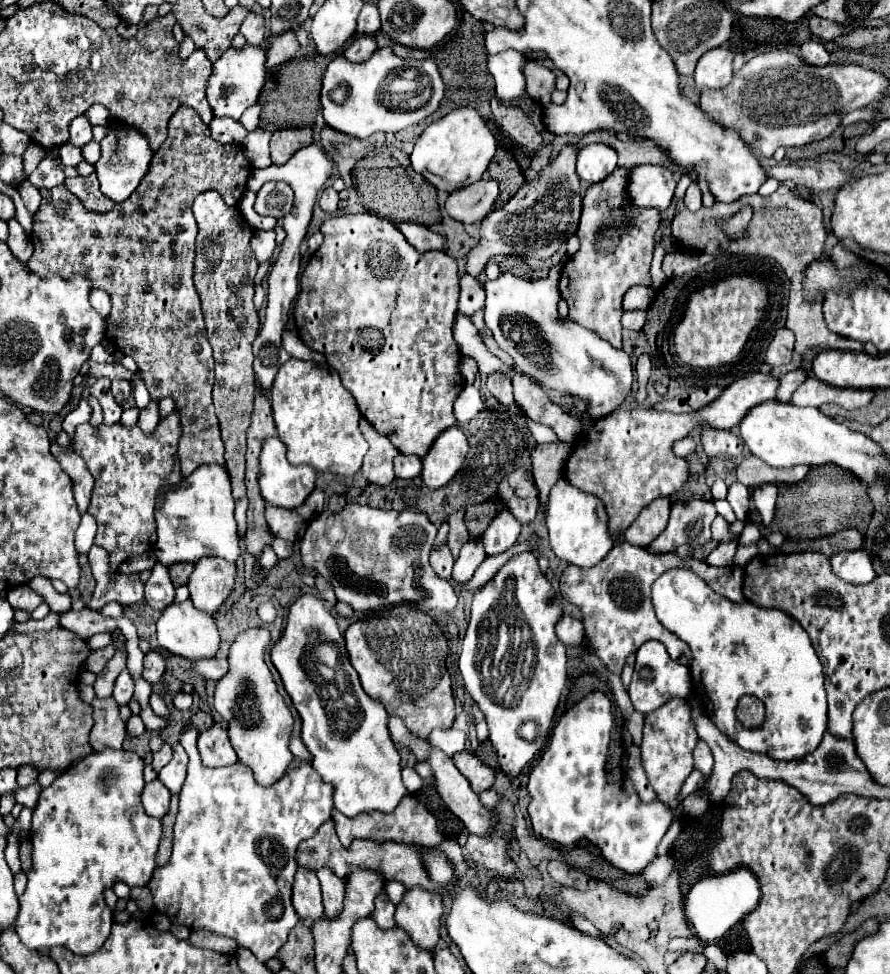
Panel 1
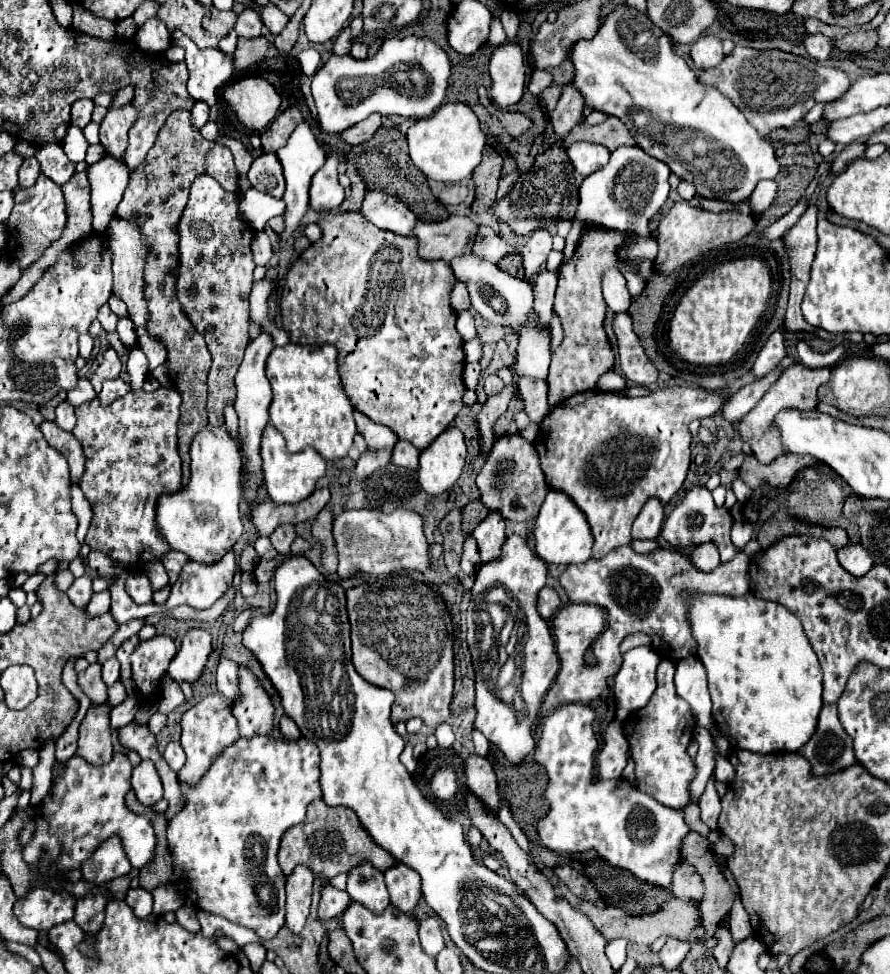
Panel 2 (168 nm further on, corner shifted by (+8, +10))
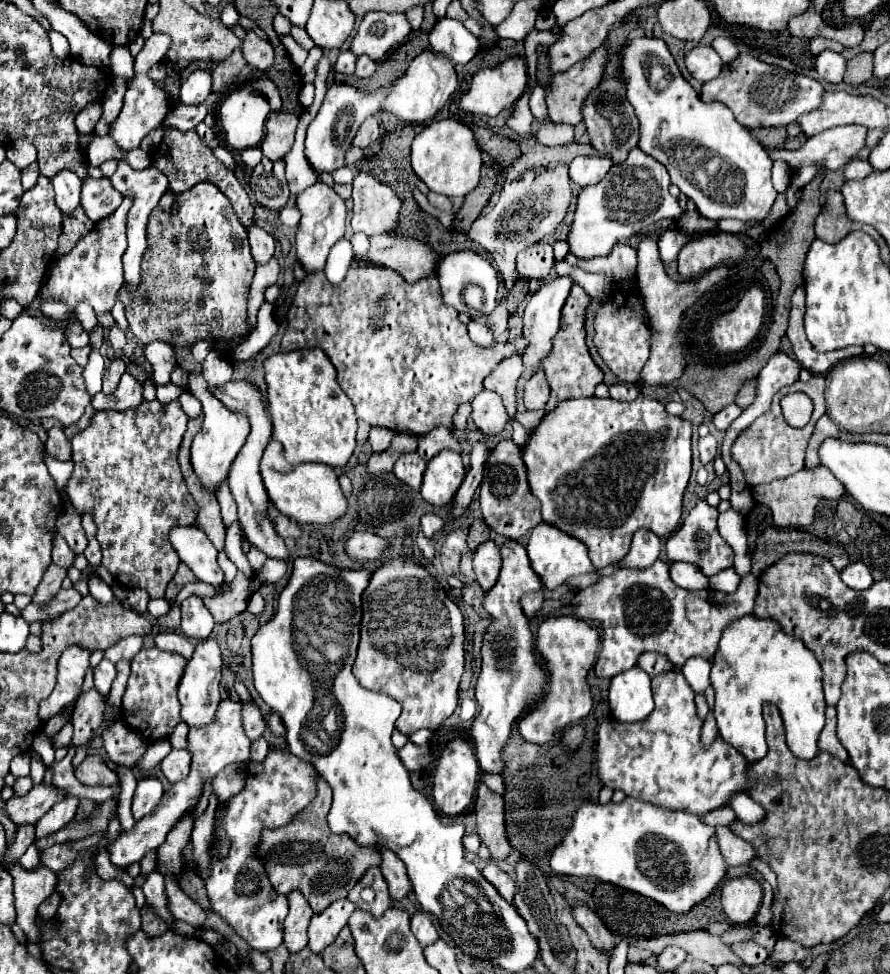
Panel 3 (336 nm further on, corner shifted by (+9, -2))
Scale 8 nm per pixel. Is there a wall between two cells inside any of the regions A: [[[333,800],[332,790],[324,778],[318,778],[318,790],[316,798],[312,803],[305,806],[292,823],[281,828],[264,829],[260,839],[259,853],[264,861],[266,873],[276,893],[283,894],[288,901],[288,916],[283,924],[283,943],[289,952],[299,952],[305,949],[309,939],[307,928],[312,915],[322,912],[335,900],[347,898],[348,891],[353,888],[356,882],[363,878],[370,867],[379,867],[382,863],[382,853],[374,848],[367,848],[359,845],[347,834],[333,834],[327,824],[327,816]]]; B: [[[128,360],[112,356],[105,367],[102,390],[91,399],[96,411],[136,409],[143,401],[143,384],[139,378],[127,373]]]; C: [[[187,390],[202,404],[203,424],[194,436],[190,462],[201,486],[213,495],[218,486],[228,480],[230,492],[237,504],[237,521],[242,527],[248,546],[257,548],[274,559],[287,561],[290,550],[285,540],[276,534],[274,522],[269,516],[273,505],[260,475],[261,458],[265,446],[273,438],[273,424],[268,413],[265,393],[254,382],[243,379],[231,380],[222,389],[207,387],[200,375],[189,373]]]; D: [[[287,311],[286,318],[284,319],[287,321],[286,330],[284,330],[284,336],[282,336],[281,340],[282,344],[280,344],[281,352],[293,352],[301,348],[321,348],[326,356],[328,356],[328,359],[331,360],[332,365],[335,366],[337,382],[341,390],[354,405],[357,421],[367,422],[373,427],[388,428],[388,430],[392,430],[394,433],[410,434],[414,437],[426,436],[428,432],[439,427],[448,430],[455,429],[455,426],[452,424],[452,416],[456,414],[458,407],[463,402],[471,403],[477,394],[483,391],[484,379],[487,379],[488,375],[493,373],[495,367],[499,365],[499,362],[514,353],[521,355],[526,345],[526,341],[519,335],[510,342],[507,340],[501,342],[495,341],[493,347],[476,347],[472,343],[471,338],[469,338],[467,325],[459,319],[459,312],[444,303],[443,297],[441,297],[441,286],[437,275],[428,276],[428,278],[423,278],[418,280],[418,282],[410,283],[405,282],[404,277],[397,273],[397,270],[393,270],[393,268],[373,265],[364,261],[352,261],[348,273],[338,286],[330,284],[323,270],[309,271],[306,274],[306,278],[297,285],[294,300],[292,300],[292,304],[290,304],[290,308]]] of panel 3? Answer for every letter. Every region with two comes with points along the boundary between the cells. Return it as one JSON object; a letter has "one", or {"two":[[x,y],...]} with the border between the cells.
{"A":{"two":[[287,897],[294,889],[297,889],[314,913]]},"B":{"two":[[126,373],[119,378],[115,389],[111,393],[107,394],[101,391]]},"C":{"two":[[209,387],[230,410],[241,413],[249,426],[241,448],[231,462],[228,479]]},"D":"one"}

